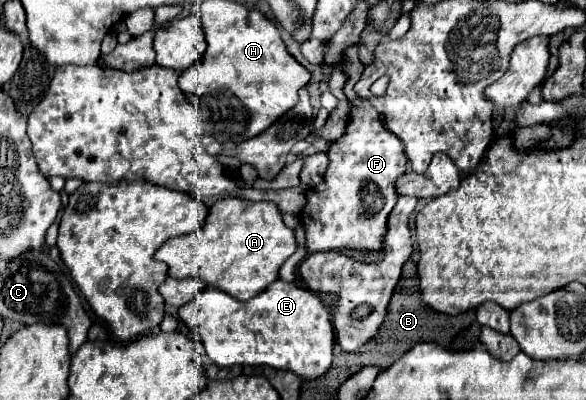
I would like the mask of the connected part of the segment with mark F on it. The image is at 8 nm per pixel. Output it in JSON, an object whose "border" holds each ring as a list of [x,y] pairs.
{"border":[[[368,99],[352,101],[354,111],[346,133],[330,145],[330,165],[324,173],[324,181],[316,187],[306,191],[306,205],[302,209],[302,225],[306,229],[306,247],[308,251],[330,251],[330,249],[356,249],[356,251],[382,251],[384,249],[384,235],[386,235],[386,221],[390,211],[398,201],[396,193],[396,179],[406,173],[406,155],[402,143],[394,133],[386,129],[378,111],[370,105]]]}

